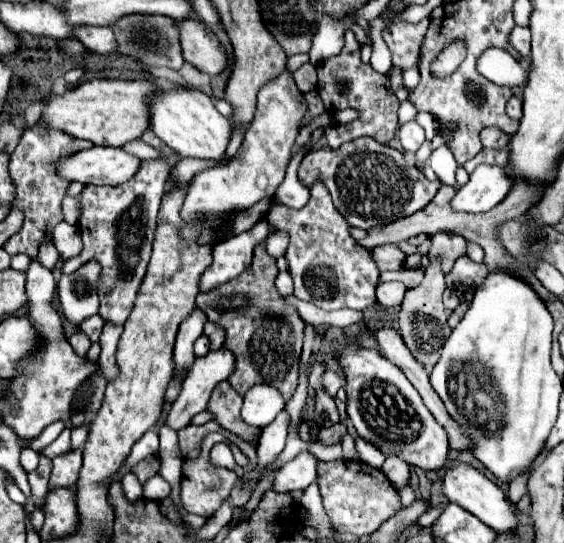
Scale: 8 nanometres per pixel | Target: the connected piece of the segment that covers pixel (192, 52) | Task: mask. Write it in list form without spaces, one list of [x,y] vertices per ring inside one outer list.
[[[183,18],[183,20],[177,20],[175,26],[179,30],[183,58],[189,64],[199,68],[201,72],[207,72],[209,76],[223,72],[227,58],[219,50],[217,36],[201,20]]]

